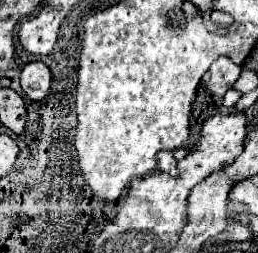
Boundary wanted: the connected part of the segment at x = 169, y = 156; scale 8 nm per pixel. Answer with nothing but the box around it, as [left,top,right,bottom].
[157,150,177,176]

